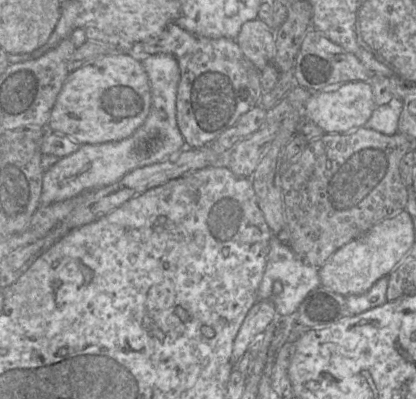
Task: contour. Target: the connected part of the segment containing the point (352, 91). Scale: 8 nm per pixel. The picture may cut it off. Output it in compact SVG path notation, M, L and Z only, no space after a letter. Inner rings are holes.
M368 81L347 82L334 90L312 92L303 108L303 121L312 121L324 133L348 133L365 125L375 108Z

